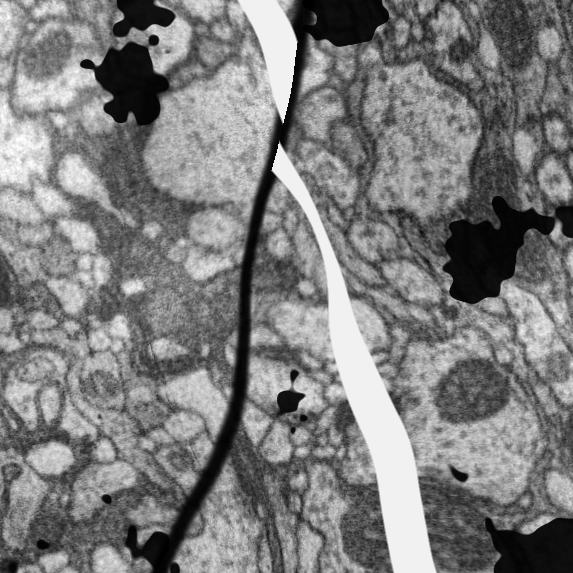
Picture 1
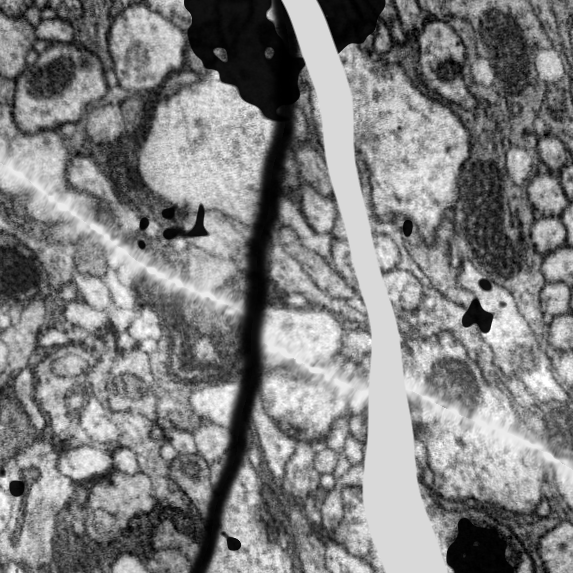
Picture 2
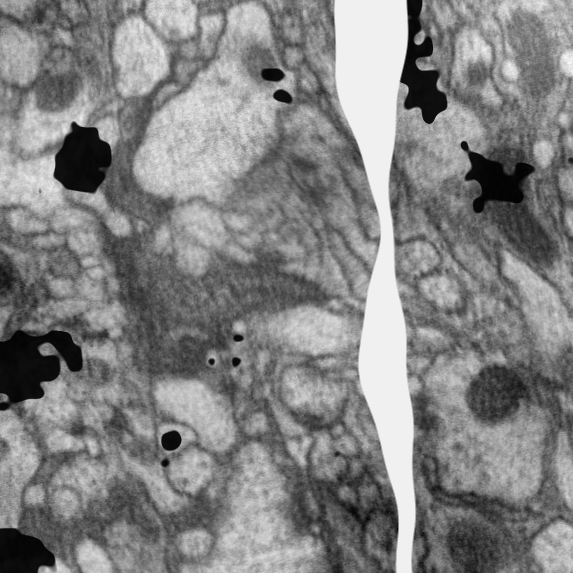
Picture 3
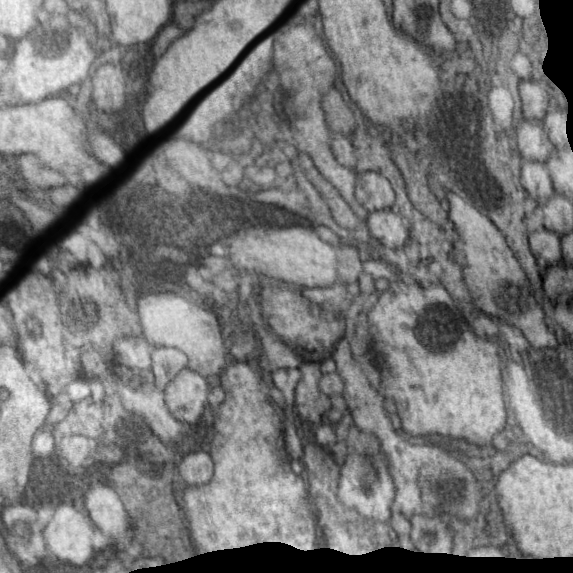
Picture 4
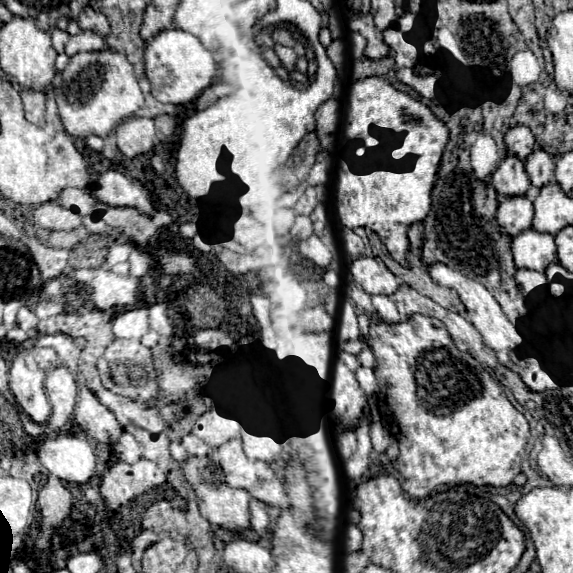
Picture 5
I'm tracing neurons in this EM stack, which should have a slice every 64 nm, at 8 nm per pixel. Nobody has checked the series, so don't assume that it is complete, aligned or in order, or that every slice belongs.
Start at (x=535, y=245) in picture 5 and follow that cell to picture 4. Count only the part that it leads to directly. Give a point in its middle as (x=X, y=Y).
(x=559, y=215)

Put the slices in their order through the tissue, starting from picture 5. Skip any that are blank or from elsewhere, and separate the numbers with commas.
5, 1, 2, 3, 4

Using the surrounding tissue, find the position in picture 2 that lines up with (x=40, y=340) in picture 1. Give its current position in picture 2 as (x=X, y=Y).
(x=69, y=333)

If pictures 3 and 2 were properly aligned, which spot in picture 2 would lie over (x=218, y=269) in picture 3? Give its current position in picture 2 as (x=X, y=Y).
(x=236, y=279)

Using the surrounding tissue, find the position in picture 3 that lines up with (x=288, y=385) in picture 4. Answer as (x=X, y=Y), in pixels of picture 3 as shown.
(x=301, y=452)

